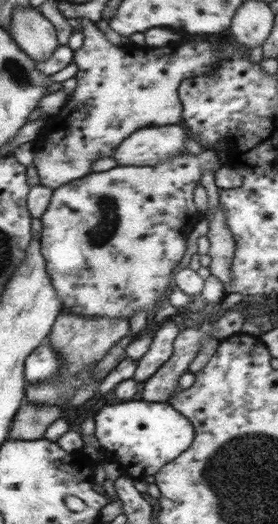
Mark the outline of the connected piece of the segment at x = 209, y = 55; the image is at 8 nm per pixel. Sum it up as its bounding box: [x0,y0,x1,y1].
[33,17,217,189]

